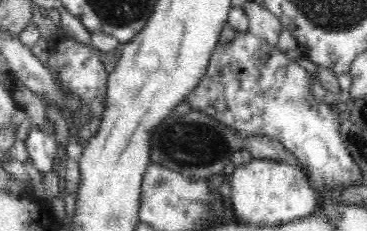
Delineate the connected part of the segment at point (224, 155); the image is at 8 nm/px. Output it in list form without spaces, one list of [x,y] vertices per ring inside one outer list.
[[[192,110],[183,116],[173,114],[175,116],[165,118],[165,122],[161,122],[157,126],[157,130],[151,134],[151,150],[161,150],[161,166],[167,166],[169,170],[175,170],[185,177],[207,178],[209,180],[209,176],[221,172],[223,168],[231,169],[233,154],[237,150],[246,148],[254,158],[280,161],[289,166],[299,167],[307,177],[309,176],[306,168],[301,166],[293,157],[293,153],[274,138],[269,136],[243,138],[230,126],[225,126],[198,110]]]

